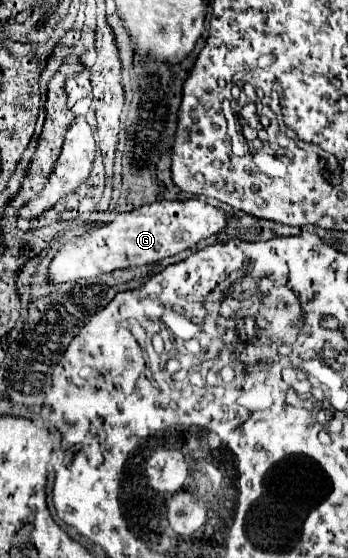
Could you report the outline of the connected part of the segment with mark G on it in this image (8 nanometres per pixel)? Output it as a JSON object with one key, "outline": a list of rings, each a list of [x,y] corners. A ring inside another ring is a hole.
{"outline":[[[200,198],[184,202],[162,200],[148,206],[140,206],[128,214],[118,214],[116,220],[110,224],[104,224],[96,230],[90,230],[84,236],[76,236],[66,244],[62,244],[48,266],[48,282],[62,284],[80,278],[100,276],[120,268],[160,262],[168,256],[174,256],[182,250],[196,246],[196,242],[206,240],[208,236],[224,228],[226,228],[224,212],[216,206],[206,204]]]}

